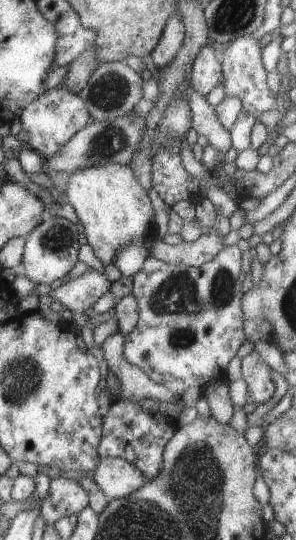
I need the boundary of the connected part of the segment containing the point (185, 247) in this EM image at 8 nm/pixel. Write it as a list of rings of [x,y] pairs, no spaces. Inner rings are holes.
[[[214,227],[211,233],[200,235],[194,242],[182,241],[177,245],[169,245],[162,239],[155,237],[152,243],[154,244],[154,248],[152,248],[150,256],[168,264],[182,264],[182,266],[190,268],[202,266],[205,262],[210,262],[210,260],[216,258],[216,254],[224,246],[224,237],[219,236],[216,232],[216,227]]]

